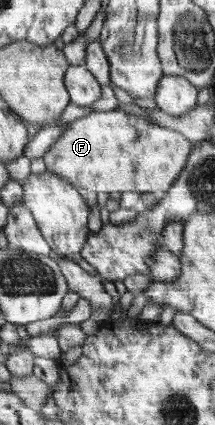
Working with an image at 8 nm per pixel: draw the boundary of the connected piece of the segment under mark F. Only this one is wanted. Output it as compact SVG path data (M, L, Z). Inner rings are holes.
M122 110L92 111L84 117L72 121L68 130L60 136L44 156L47 170L66 178L74 187L93 190L94 192L138 192L162 194L175 186L178 176L186 168L190 153L194 148L193 142L176 129L162 127L136 114Z

